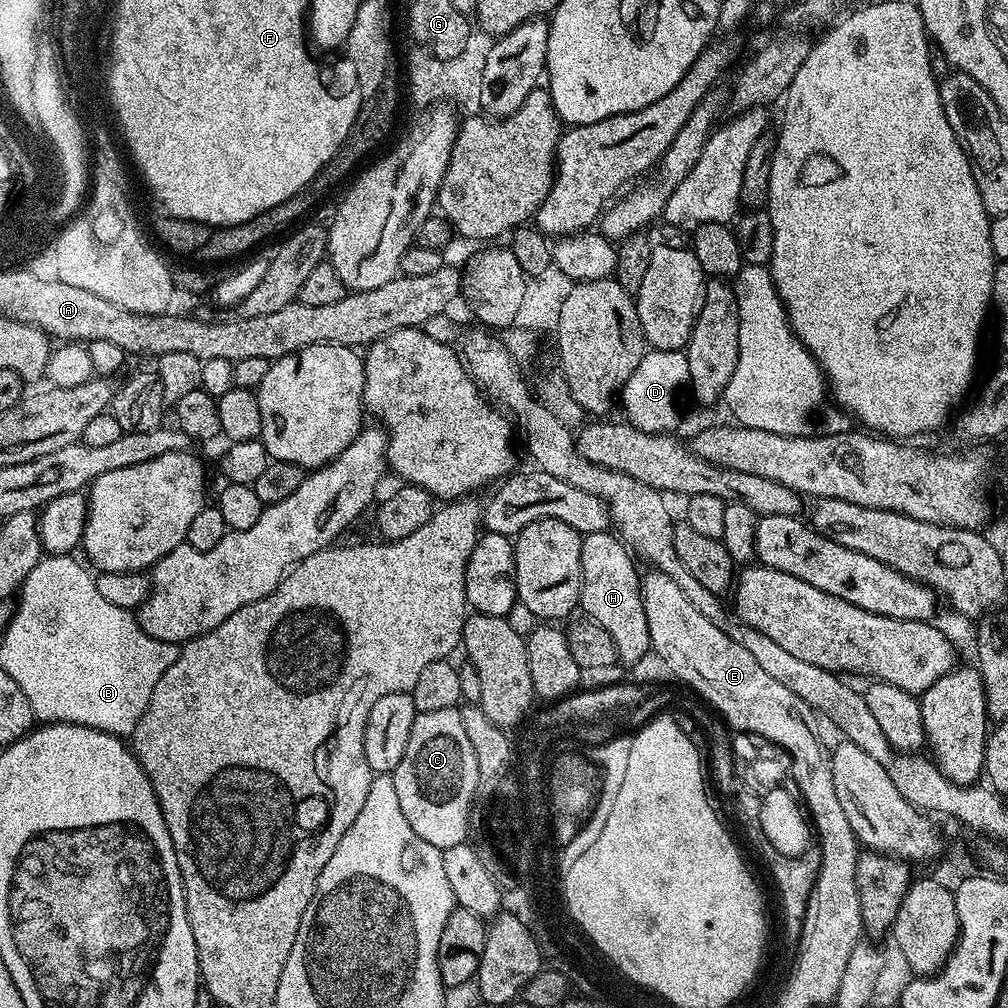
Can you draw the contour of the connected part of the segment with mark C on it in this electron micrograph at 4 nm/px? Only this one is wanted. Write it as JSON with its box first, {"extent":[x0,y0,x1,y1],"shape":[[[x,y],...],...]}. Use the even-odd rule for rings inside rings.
{"extent":[391,708,478,850],"shape":[[[456,708],[417,712],[406,754],[391,777],[402,814],[418,838],[441,850],[469,839],[468,816],[477,799],[478,763]]]}

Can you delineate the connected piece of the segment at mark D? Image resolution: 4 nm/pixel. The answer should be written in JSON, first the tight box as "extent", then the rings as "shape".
{"extent":[622,348,689,433],"shape":[[[657,348],[645,351],[642,362],[638,362],[638,370],[630,374],[622,389],[622,404],[624,400],[627,423],[643,432],[675,433],[675,428],[680,424],[680,399],[686,396],[689,378],[687,351],[675,352]]]}

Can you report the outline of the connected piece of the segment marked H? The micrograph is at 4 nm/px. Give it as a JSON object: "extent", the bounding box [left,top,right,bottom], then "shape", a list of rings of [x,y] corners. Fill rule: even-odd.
{"extent":[580,531,652,665],"shape":[[[611,531],[595,532],[582,539],[582,578],[580,579],[580,603],[584,608],[583,615],[592,620],[598,626],[610,634],[610,638],[616,647],[616,659],[622,665],[636,664],[644,655],[649,655],[652,643],[650,642],[650,630],[646,626],[646,610],[642,602],[642,590],[640,589],[641,573],[636,573],[636,564],[633,553],[619,535]]]}

